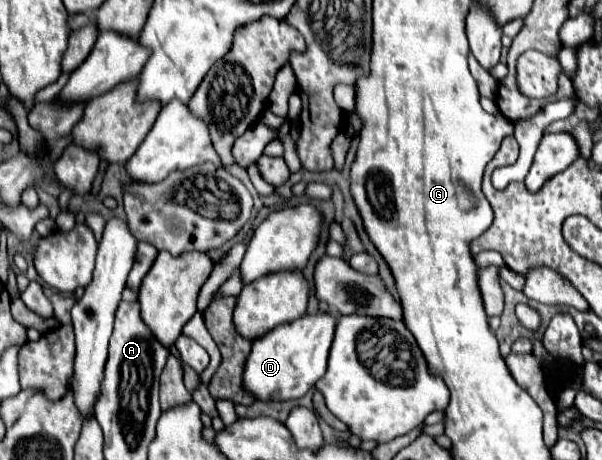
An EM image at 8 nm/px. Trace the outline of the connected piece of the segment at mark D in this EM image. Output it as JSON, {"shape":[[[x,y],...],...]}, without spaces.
{"shape":[[[329,313],[303,315],[287,325],[277,325],[257,339],[243,369],[243,389],[257,401],[301,399],[325,375],[335,323],[335,315]]]}

